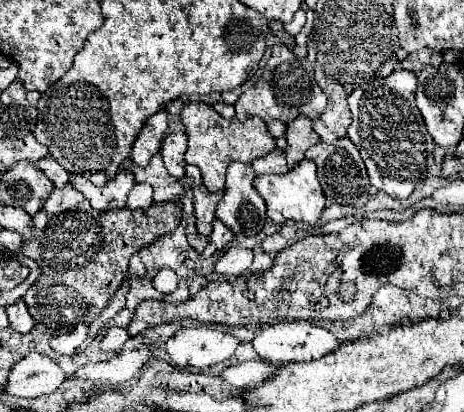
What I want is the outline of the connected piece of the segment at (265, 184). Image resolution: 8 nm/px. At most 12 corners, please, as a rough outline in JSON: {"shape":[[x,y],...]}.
{"shape":[[315,164],[253,186],[275,224],[315,224],[325,208]]}

